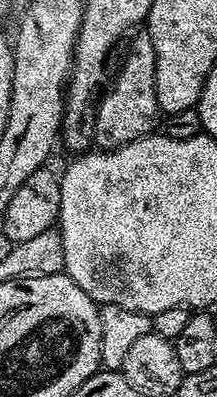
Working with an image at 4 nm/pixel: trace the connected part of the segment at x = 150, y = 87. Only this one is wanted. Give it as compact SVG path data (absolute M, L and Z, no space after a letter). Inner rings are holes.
M149 32L142 34L130 45L126 62L110 90L101 94L94 111L93 144L99 150L119 149L136 139L155 132L160 125L160 110L156 99L156 51Z

